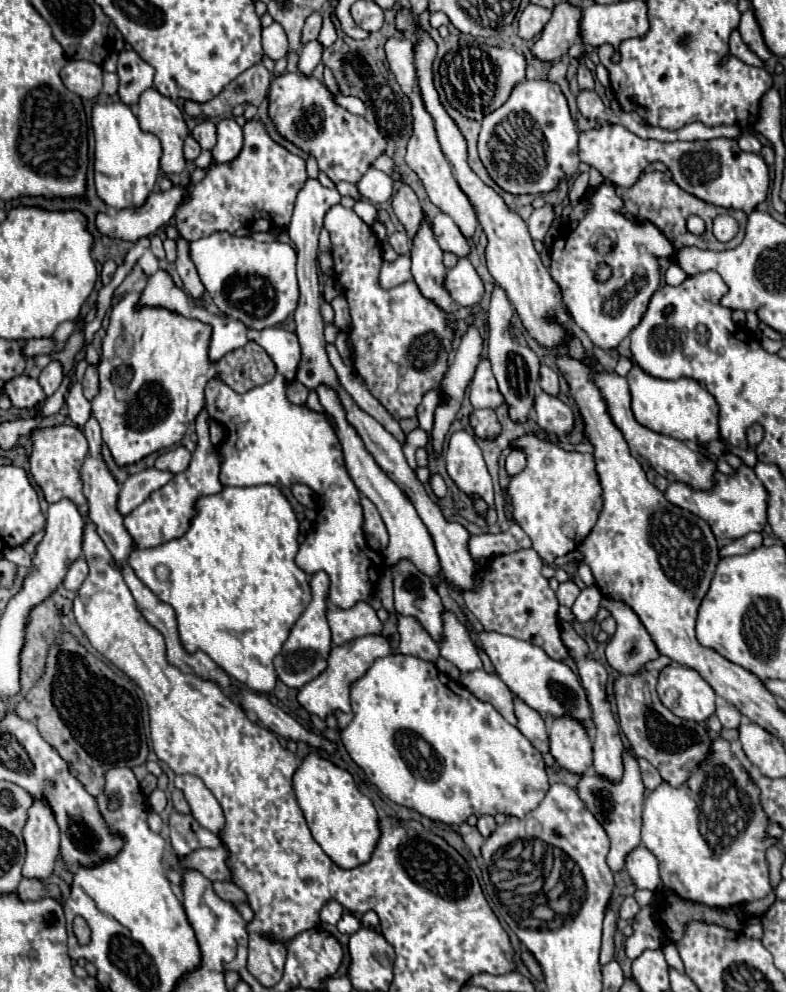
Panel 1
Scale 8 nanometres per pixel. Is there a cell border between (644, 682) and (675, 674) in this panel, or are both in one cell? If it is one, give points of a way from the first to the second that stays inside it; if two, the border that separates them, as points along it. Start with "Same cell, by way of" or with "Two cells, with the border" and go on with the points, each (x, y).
Two cells, with the border (656, 674), (656, 691), (660, 701), (674, 715), (681, 717), (681, 719), (705, 723)

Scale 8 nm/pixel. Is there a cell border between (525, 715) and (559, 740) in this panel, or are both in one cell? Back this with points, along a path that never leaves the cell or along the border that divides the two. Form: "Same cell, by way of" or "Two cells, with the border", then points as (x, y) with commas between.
Two cells, with the border (546, 718), (549, 735), (550, 753), (552, 754), (552, 757), (554, 757), (555, 762), (557, 763), (557, 768)

